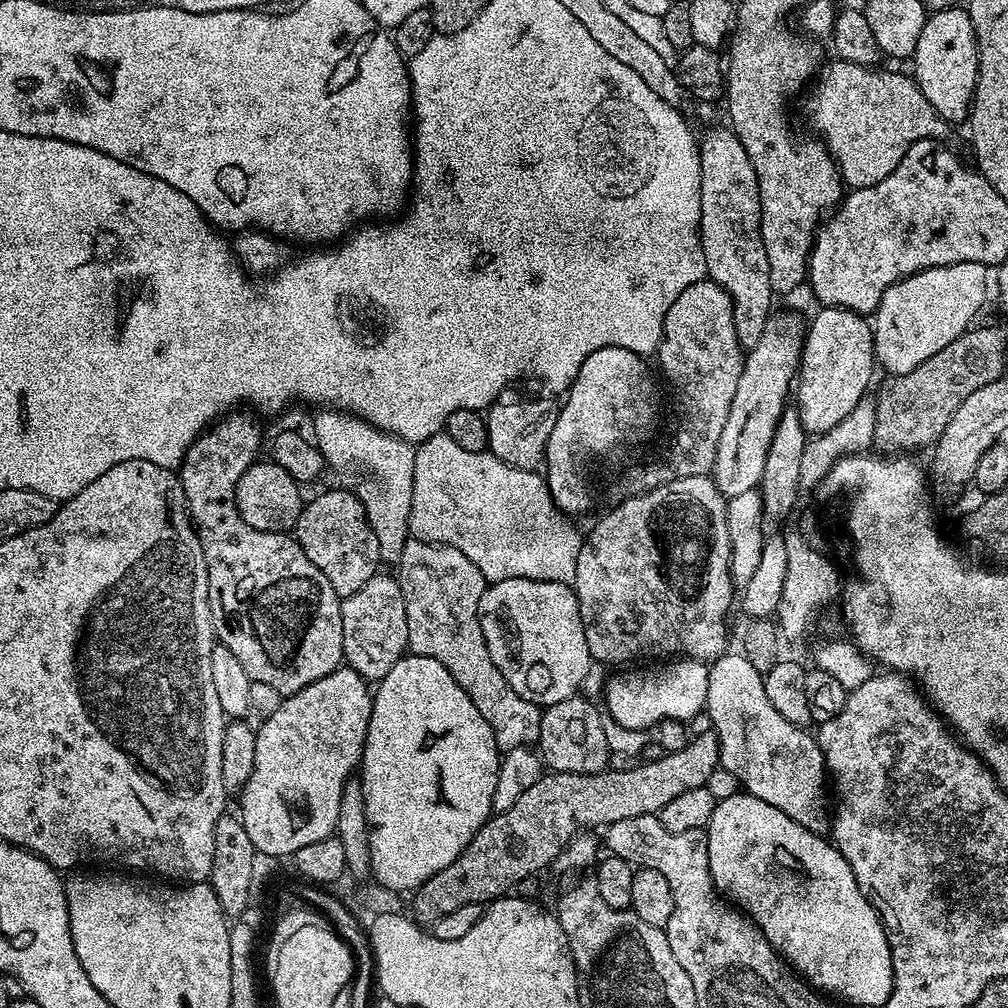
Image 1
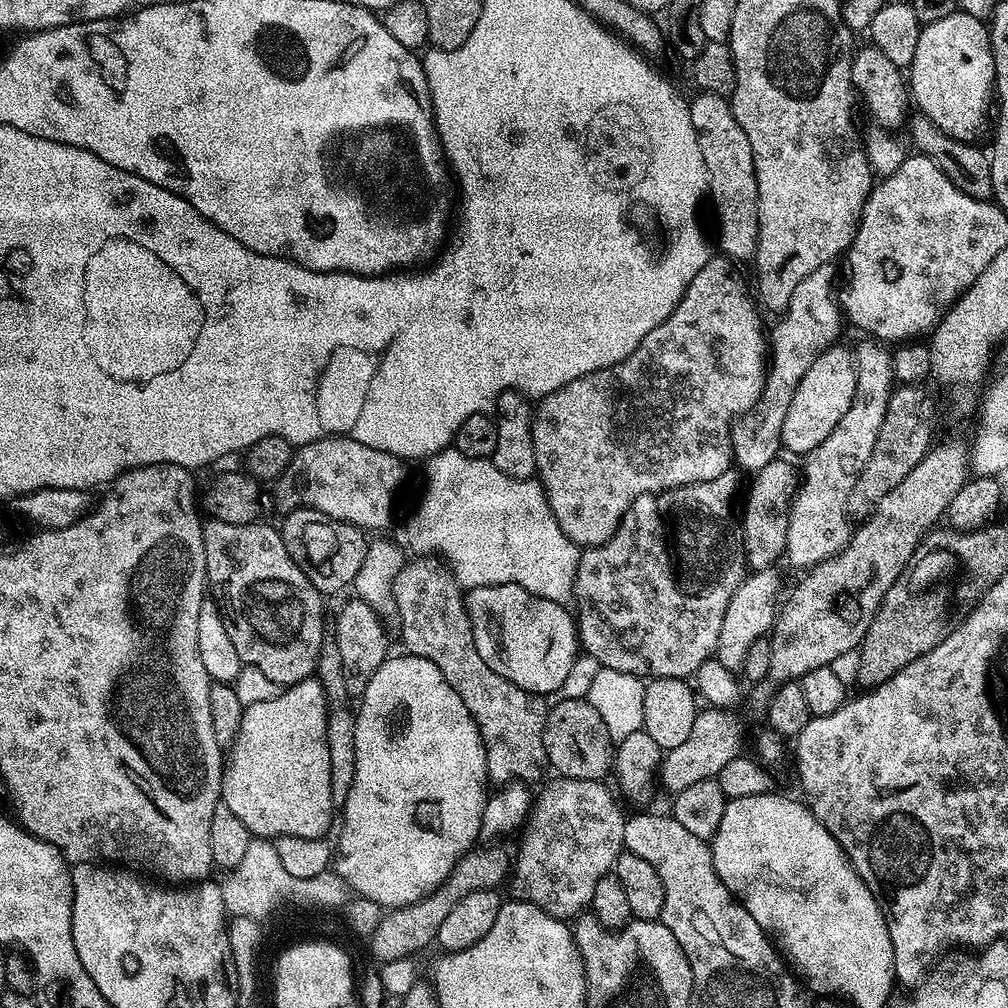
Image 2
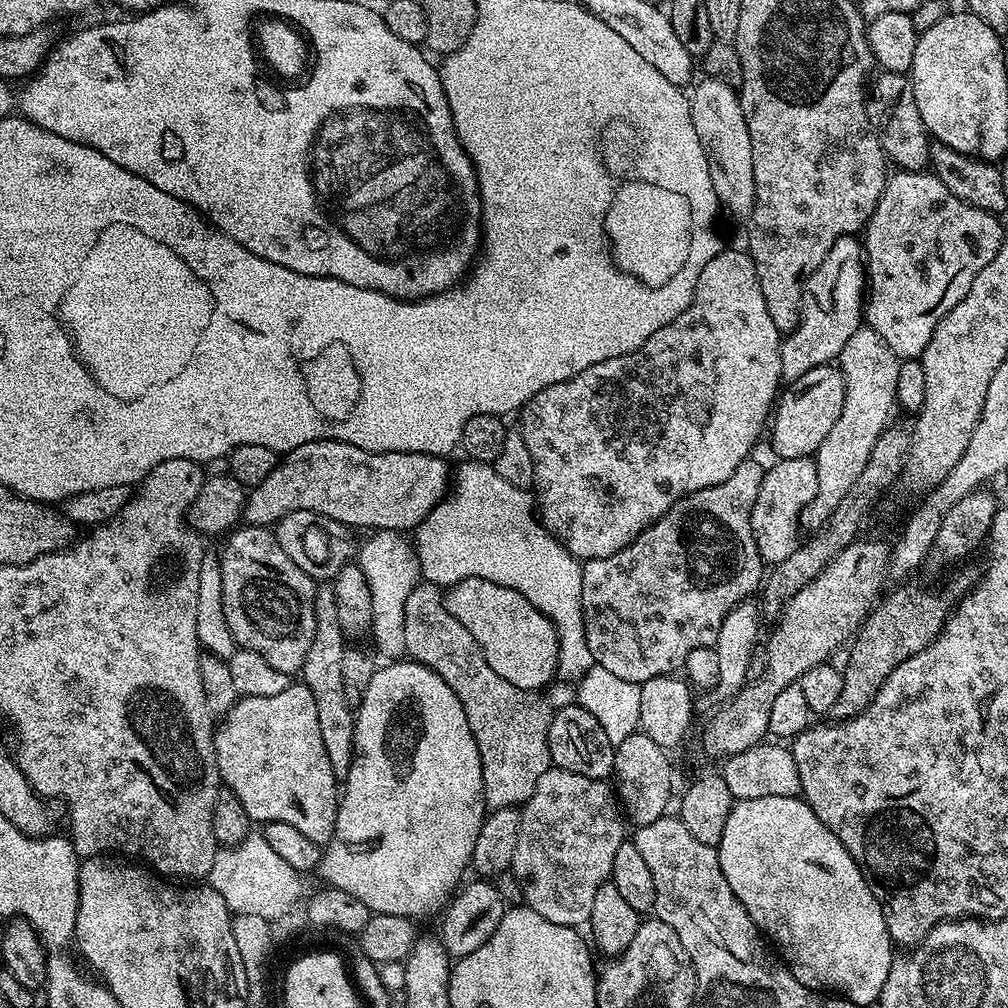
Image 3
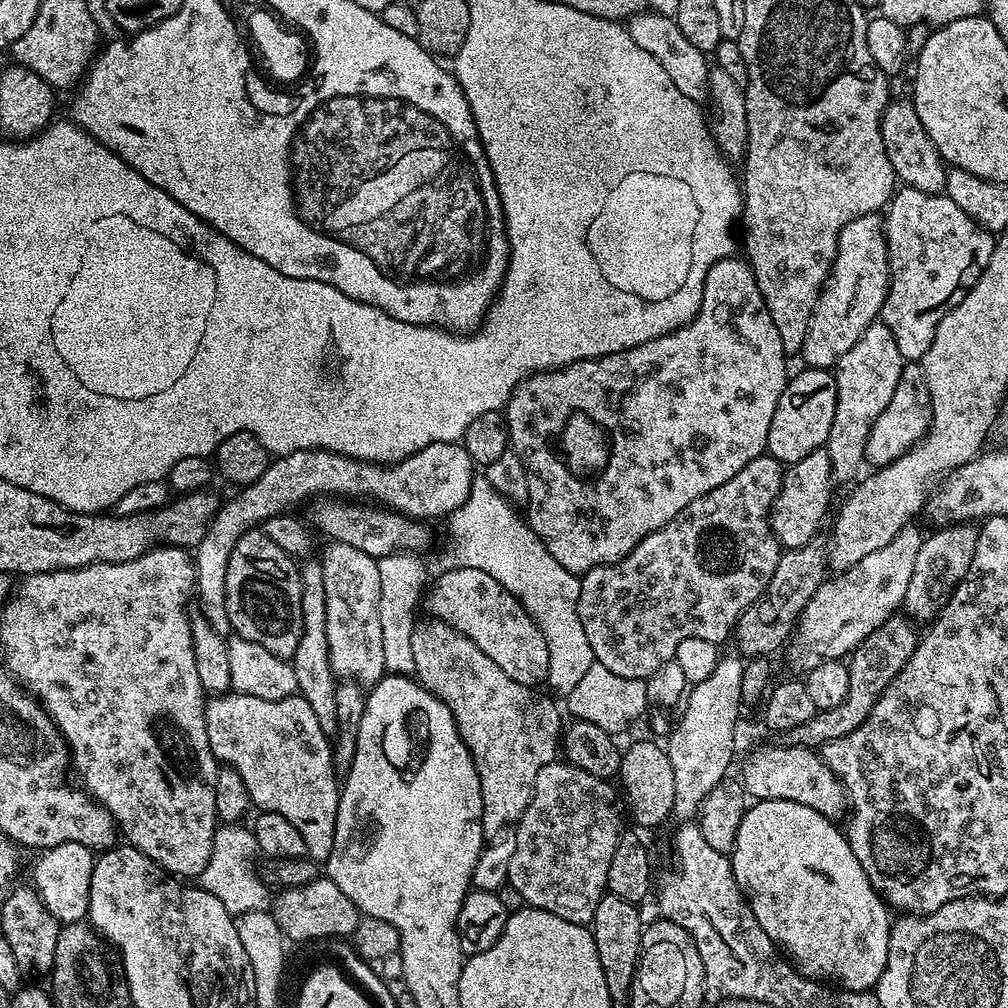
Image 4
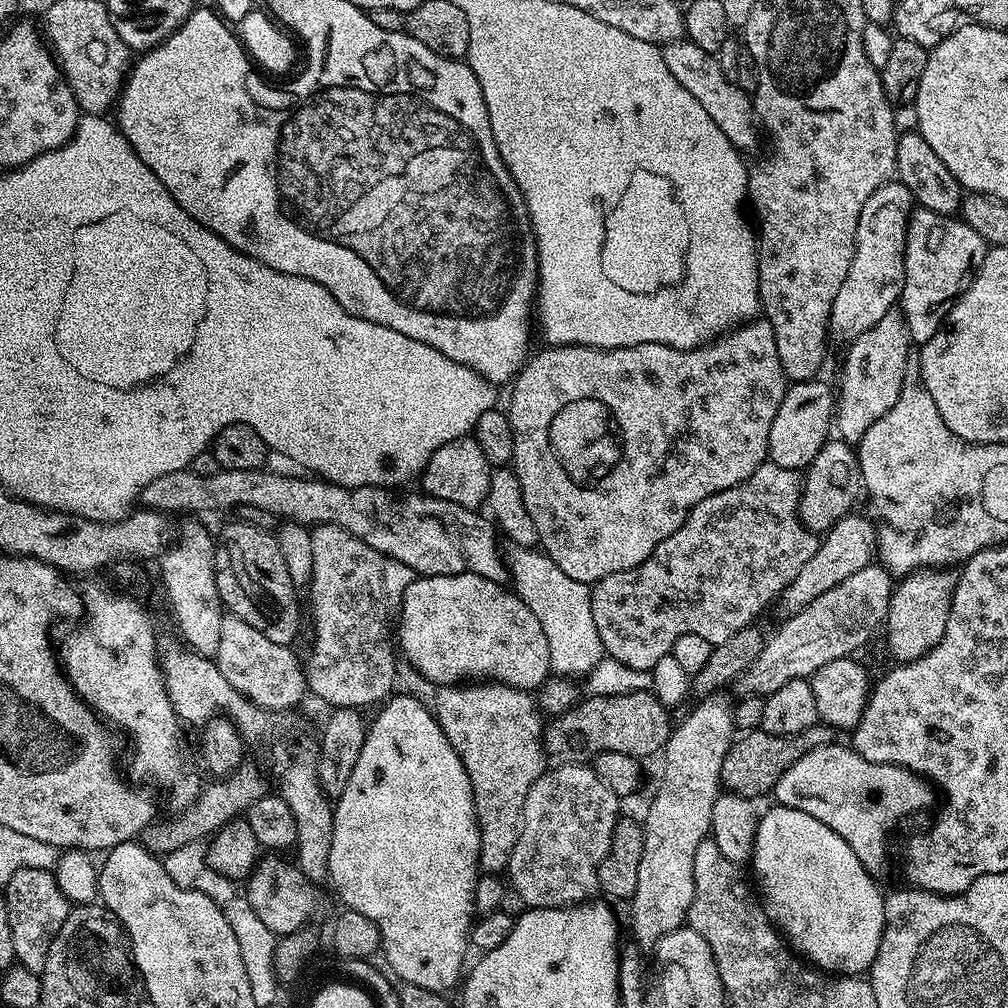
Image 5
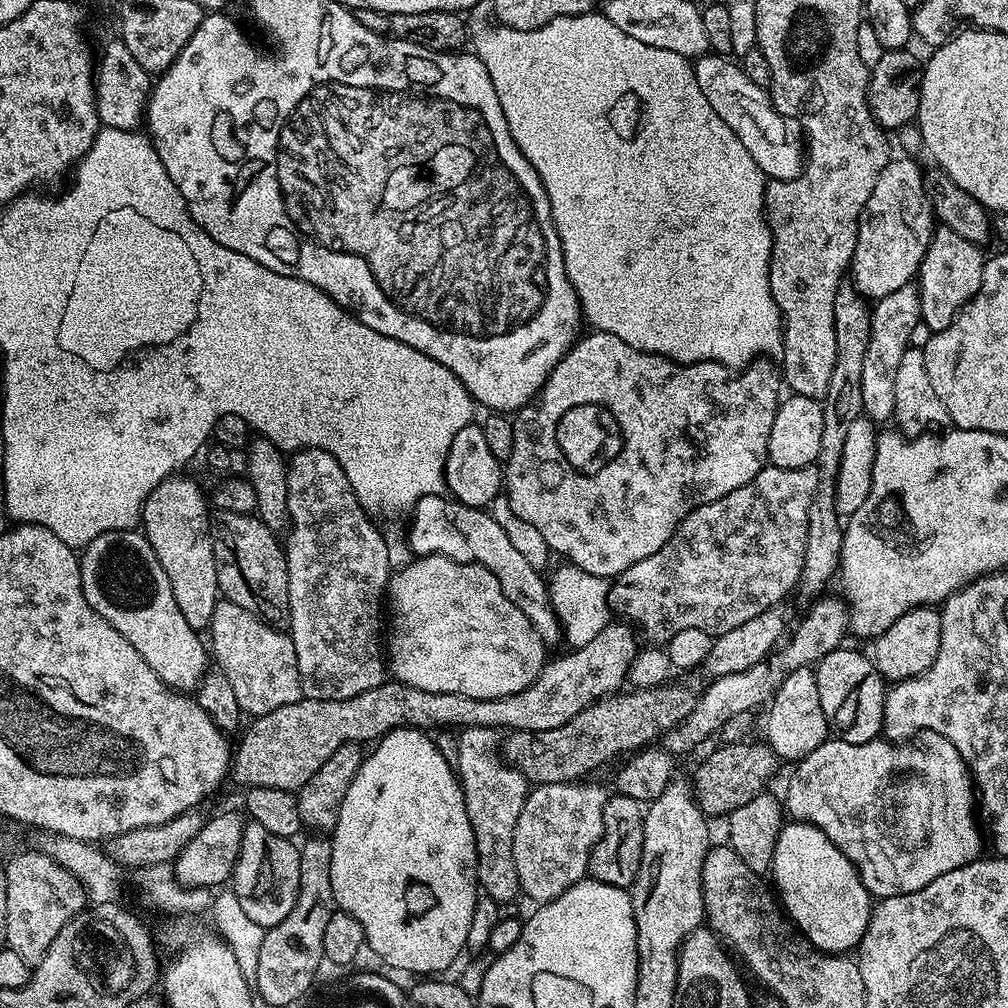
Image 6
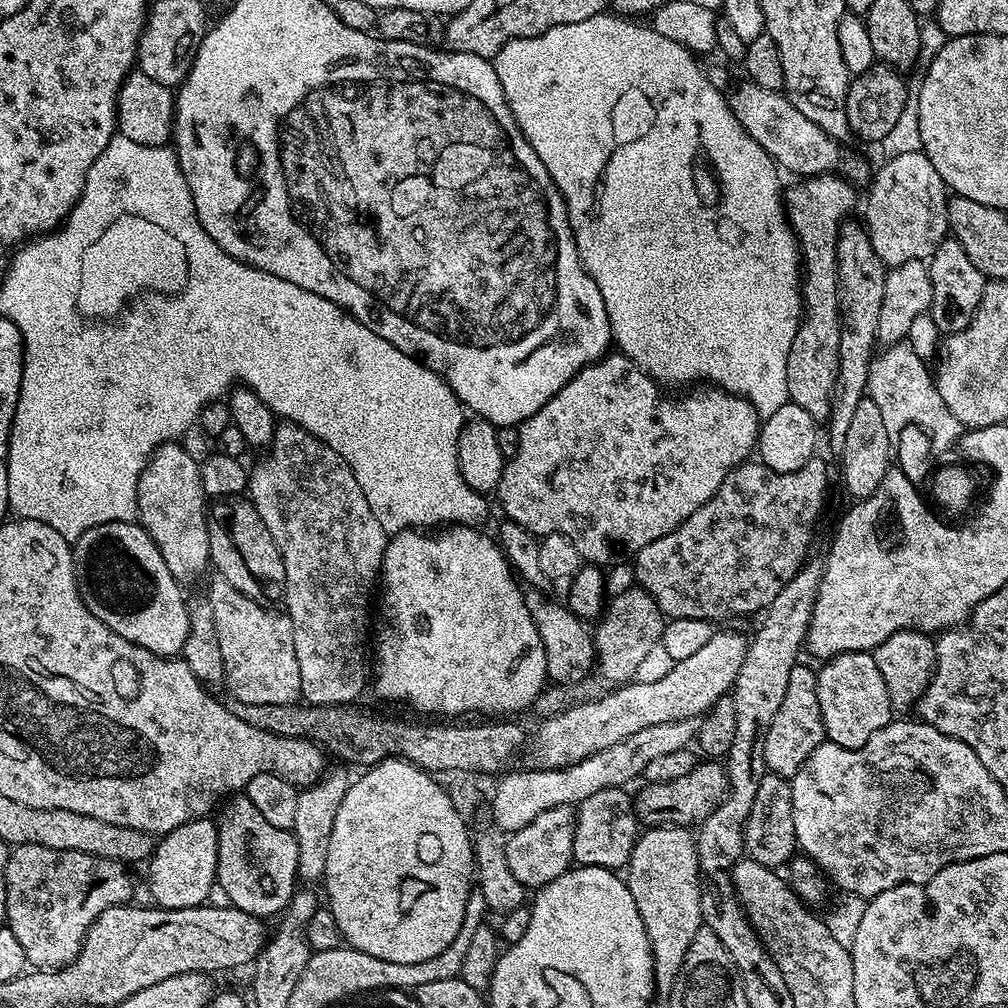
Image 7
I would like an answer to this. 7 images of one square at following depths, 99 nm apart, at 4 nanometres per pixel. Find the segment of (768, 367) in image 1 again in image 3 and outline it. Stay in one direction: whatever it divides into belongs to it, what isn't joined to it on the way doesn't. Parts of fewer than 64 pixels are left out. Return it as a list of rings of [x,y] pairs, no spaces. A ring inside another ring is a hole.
[[[855,235],[840,236],[830,246],[830,254],[822,258],[818,270],[804,282],[800,299],[800,325],[783,337],[782,377],[791,382],[802,378],[806,370],[832,364],[842,346],[850,342],[850,334],[862,326],[866,303],[866,257],[861,241]]]

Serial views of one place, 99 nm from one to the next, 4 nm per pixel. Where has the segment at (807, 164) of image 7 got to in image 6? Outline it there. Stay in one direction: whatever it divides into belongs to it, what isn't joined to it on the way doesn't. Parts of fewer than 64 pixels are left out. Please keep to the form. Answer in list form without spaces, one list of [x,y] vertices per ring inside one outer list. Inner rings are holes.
[[[713,52],[697,57],[693,68],[699,89],[713,107],[714,114],[737,135],[767,179],[792,181],[801,175],[806,163],[804,144],[799,133],[788,130],[789,121],[773,106],[771,93],[751,81],[739,63],[730,61]]]

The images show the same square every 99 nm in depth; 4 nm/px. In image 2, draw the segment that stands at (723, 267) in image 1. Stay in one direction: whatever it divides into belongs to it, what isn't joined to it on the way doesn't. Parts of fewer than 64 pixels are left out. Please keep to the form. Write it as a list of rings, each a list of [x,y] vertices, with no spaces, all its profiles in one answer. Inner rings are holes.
[[[703,92],[691,97],[688,109],[690,122],[694,122],[694,130],[698,138],[698,146],[702,146],[702,162],[706,162],[708,171],[707,195],[712,196],[712,204],[716,207],[716,236],[720,239],[719,251],[733,262],[751,261],[758,246],[758,182],[754,174],[754,154],[750,150],[750,138],[738,126],[738,118],[734,118],[732,105],[723,96],[716,93]]]

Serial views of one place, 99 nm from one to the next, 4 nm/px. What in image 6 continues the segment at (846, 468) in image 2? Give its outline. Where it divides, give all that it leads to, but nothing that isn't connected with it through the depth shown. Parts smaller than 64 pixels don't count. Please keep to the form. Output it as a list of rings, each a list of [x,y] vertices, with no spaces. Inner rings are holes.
[[[915,283],[898,286],[894,294],[886,294],[871,305],[872,325],[866,356],[862,358],[862,408],[863,415],[873,422],[891,421],[894,416],[894,374],[898,362],[913,343],[912,331],[921,327],[920,290]]]

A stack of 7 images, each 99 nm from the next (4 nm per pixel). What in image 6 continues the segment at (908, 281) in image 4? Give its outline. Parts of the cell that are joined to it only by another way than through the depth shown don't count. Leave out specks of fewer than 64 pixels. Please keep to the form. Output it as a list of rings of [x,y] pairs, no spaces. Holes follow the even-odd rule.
[[[940,226],[933,231],[932,241],[920,263],[918,287],[920,290],[920,319],[929,333],[946,330],[954,318],[978,294],[982,286],[982,270],[986,259],[981,245],[966,242],[954,230]]]

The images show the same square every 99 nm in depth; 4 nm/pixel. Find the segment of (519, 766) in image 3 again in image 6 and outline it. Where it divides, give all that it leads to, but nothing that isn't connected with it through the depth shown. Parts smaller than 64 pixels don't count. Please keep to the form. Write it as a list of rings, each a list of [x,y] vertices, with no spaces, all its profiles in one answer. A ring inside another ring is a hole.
[[[465,728],[456,740],[454,768],[460,777],[464,791],[466,814],[474,830],[476,847],[476,879],[483,895],[489,896],[501,906],[507,906],[522,885],[514,862],[514,826],[518,814],[524,809],[530,785],[527,778],[504,759],[500,751],[502,736],[495,728]]]

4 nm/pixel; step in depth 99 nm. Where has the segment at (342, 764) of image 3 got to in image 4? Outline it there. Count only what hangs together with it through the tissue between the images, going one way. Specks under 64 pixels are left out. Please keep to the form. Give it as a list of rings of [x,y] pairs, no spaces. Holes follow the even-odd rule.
[[[308,558],[299,565],[302,582],[302,624],[304,633],[298,641],[298,650],[294,650],[291,658],[294,670],[294,682],[297,693],[310,702],[314,715],[318,718],[318,726],[329,738],[335,737],[338,726],[338,709],[336,705],[336,685],[338,678],[330,666],[330,642],[326,638],[326,581],[322,579],[323,563],[316,558]]]

